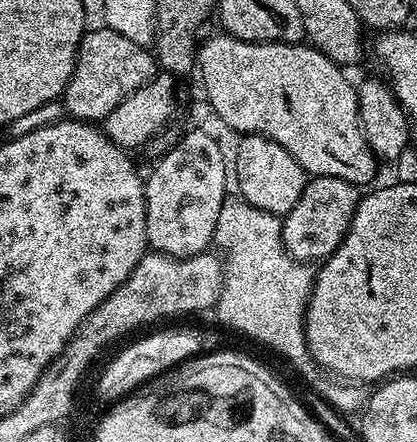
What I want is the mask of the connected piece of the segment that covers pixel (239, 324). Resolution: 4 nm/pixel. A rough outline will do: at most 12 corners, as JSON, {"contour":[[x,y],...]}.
{"contour":[[226,197],[215,315],[307,377],[312,265],[282,219]]}

